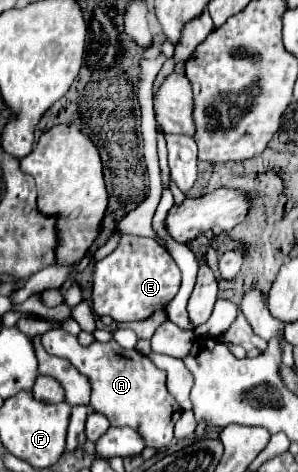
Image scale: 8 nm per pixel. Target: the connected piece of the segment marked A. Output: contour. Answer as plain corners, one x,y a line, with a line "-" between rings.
65,329
49,331
41,337
43,349
49,355
57,355
67,359
81,375
85,375
91,383
91,407
97,413
103,413
113,427
133,427
141,431
147,447
167,447
173,439
173,427
181,417
179,403
169,395
165,387
165,371
155,367
153,361
139,351
123,349
115,341
91,345
79,345
77,337
69,335

